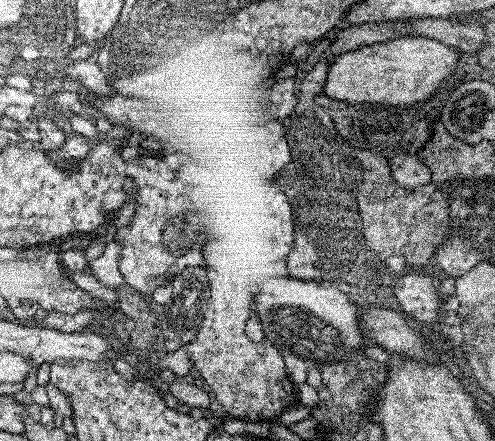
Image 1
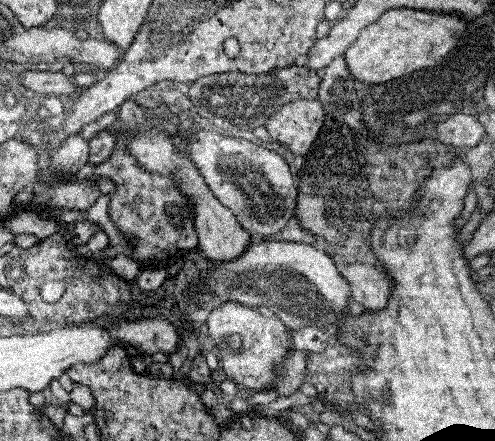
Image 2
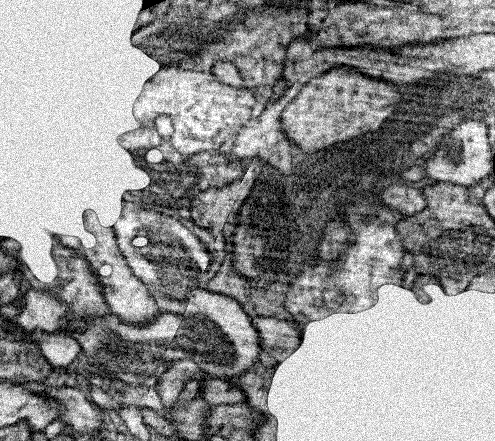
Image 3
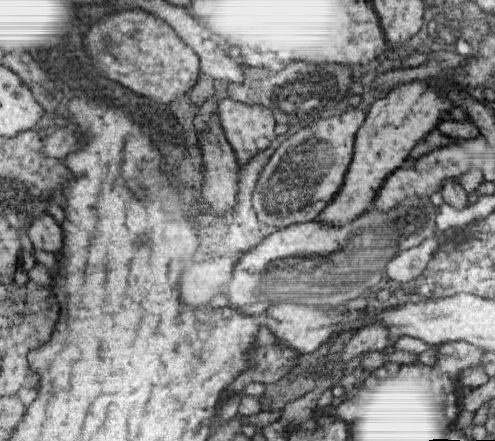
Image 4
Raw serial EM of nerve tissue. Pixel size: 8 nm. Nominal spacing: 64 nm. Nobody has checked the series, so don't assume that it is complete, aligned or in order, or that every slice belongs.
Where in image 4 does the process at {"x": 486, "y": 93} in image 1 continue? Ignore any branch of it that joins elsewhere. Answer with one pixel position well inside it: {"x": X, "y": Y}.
{"x": 5, "y": 107}

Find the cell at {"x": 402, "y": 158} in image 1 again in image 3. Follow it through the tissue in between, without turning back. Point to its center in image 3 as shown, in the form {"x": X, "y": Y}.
{"x": 406, "y": 198}

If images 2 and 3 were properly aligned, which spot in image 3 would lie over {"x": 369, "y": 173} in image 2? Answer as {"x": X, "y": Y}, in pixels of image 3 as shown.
{"x": 302, "y": 231}

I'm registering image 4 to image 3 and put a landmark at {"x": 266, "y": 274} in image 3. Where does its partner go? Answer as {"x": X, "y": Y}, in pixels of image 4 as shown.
{"x": 208, "y": 218}

